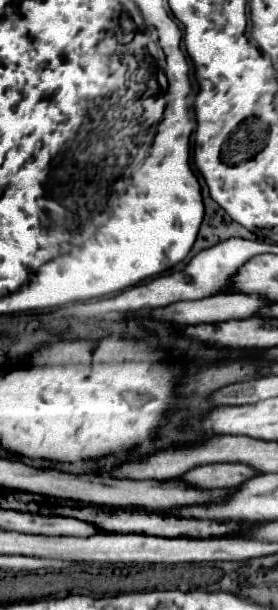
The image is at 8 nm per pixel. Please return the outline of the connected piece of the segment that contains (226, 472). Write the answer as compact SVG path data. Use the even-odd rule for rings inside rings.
M219 462L219 464L205 464L189 470L181 478L193 486L203 488L231 488L247 482L253 476L259 476L261 472L255 470L249 464L241 462Z

